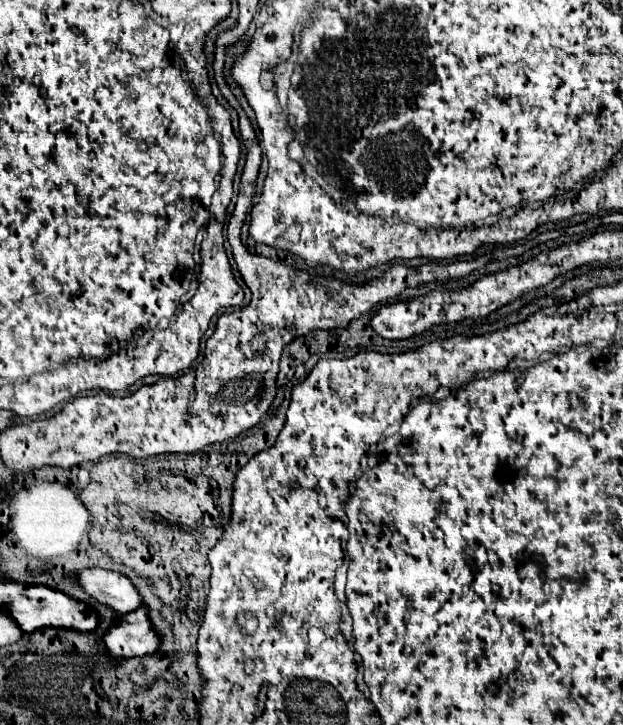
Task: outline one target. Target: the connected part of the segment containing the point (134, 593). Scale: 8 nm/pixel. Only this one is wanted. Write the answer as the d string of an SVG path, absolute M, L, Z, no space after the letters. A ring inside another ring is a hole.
M90 568L80 572L78 580L92 598L112 606L120 614L128 614L128 610L138 610L140 606L144 606L138 588L122 572Z

